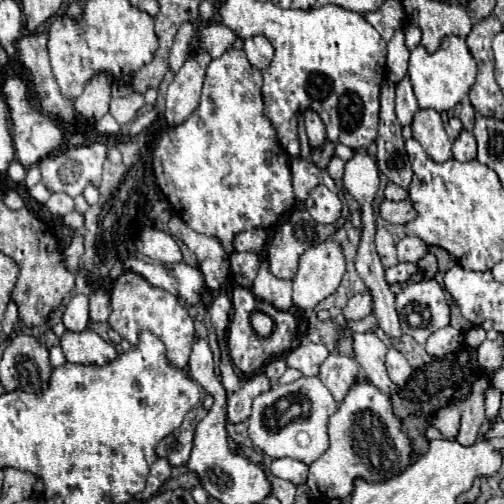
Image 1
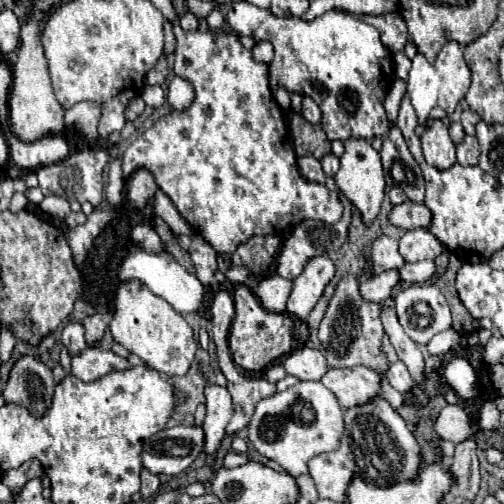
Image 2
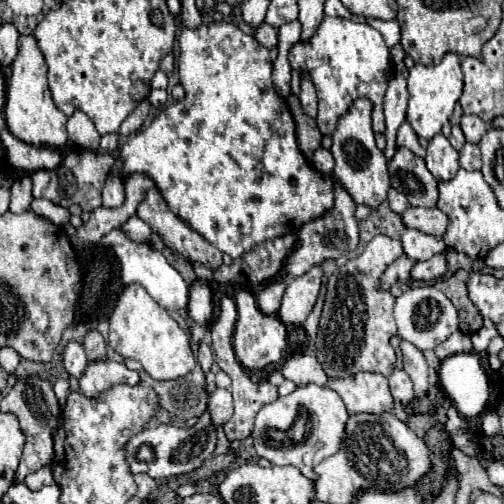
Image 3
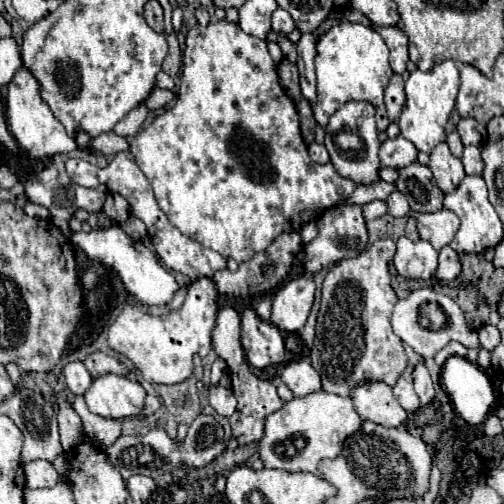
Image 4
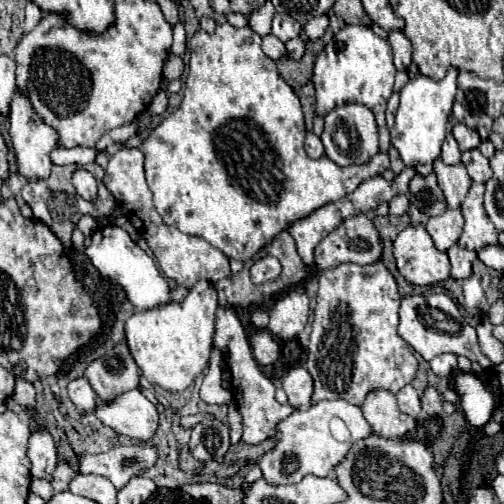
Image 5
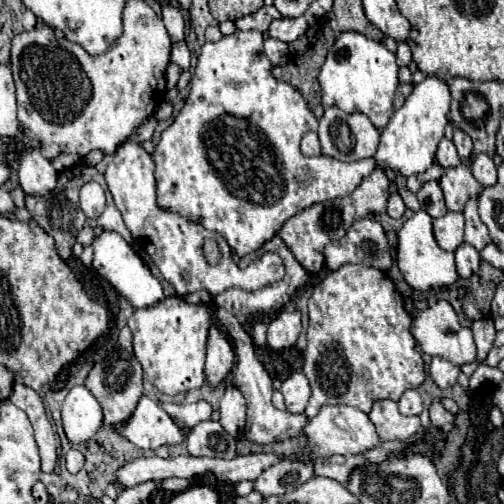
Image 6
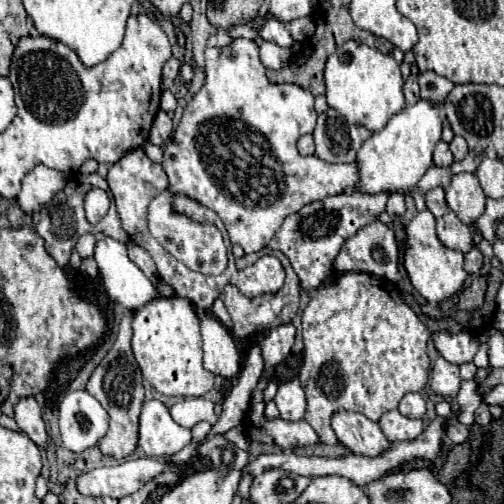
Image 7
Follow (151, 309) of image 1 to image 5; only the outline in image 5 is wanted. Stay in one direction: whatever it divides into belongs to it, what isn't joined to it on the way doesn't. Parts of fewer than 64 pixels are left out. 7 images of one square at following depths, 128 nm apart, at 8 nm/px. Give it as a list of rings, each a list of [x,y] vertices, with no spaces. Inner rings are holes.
[[[200,280],[184,302],[168,302],[164,306],[134,314],[126,326],[126,344],[142,376],[168,392],[182,392],[194,384],[196,376],[206,368],[212,352],[214,320],[218,308],[218,294],[214,286],[206,280]]]

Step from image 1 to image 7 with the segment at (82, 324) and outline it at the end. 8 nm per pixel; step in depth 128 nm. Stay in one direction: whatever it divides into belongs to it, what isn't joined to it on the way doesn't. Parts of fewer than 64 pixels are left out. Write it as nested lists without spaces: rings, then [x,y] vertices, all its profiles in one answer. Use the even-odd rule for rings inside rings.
[[[86,390],[68,392],[58,406],[60,436],[68,450],[82,452],[94,446],[108,428],[108,414]]]

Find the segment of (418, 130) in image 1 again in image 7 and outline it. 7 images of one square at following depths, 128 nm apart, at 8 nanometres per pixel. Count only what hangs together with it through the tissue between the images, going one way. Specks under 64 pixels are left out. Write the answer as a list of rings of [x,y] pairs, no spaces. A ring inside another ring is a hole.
[[[454,174],[446,186],[446,202],[464,224],[472,224],[484,212],[486,194],[474,174]]]

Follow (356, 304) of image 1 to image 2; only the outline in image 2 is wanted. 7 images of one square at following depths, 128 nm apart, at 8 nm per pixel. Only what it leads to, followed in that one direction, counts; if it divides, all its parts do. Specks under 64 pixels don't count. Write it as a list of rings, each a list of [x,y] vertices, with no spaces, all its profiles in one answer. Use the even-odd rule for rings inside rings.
[[[392,270],[392,272],[382,272],[370,280],[364,280],[360,284],[360,296],[366,300],[366,302],[382,302],[386,298],[390,298],[390,292],[392,288],[398,284],[400,276],[398,276],[398,270]]]

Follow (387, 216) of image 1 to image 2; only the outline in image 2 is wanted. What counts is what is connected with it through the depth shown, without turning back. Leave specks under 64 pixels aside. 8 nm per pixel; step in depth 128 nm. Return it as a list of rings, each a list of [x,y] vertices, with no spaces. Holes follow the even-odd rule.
[[[406,200],[402,204],[392,206],[392,210],[388,212],[388,220],[402,228],[402,230],[412,230],[412,228],[426,228],[430,224],[432,214],[428,212],[426,206],[416,204],[412,200]]]

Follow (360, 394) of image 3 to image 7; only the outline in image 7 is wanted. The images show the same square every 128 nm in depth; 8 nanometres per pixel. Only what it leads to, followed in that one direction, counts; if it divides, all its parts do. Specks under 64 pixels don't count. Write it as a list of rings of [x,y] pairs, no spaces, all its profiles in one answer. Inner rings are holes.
[[[398,410],[386,412],[386,414],[378,420],[378,424],[380,424],[380,430],[384,432],[384,436],[386,436],[390,442],[392,442],[392,440],[412,440],[412,438],[416,438],[416,436],[422,432],[422,428],[424,428],[422,420],[406,418],[406,416],[402,416]]]

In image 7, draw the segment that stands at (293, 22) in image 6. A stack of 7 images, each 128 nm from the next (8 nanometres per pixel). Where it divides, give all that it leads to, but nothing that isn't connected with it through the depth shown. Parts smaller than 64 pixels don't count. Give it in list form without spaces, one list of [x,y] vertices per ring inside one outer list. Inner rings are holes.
[[[266,20],[262,30],[260,30],[260,36],[266,42],[274,42],[274,44],[286,46],[286,48],[290,48],[294,44],[294,38],[290,36],[290,32],[278,20]]]

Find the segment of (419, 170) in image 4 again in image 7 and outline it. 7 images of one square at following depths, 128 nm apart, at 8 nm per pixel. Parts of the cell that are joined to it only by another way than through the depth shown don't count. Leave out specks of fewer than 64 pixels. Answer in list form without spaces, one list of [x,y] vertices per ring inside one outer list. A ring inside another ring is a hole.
[[[434,188],[434,190],[428,190],[424,194],[424,200],[426,200],[426,208],[436,216],[444,216],[448,212],[448,204],[444,200],[444,188]]]

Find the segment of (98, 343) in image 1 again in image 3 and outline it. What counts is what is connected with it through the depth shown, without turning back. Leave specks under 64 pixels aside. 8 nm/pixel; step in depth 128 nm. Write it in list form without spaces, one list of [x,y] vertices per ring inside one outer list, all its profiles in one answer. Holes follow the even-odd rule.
[[[94,360],[86,364],[84,374],[80,376],[80,390],[86,396],[96,396],[98,392],[110,388],[112,384],[138,384],[140,376],[138,372],[126,368],[120,362],[112,360]]]

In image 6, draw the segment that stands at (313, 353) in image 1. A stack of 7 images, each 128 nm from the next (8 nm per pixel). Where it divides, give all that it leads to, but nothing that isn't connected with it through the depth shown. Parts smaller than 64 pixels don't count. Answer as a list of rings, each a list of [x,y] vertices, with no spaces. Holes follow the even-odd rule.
[[[294,372],[290,374],[280,388],[284,402],[286,402],[286,410],[290,412],[304,412],[308,398],[310,398],[310,384],[308,378],[302,372]]]

